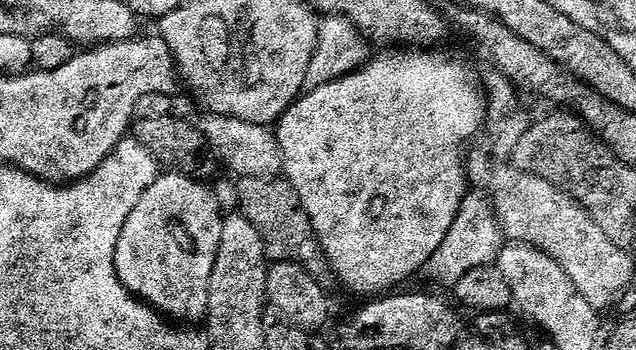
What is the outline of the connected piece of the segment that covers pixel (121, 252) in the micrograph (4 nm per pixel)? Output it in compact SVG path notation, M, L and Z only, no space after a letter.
M165 172L155 184L139 196L139 204L131 208L131 216L119 232L115 248L115 272L117 279L126 286L134 298L152 306L158 314L177 324L197 324L209 312L209 285L215 268L215 256L221 239L223 213L217 207L213 194L196 177L180 172Z

